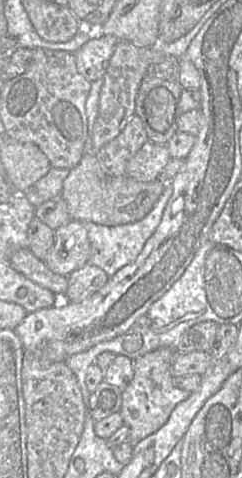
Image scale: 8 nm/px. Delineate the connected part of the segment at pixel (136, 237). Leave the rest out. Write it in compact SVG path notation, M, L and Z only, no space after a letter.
M171 182L167 183L164 191L154 204L152 210L141 220L116 226L99 225L92 222L83 222L91 245L91 255L87 264L96 265L111 277L122 267L134 262L141 253L146 241L158 228L166 204L172 195Z

